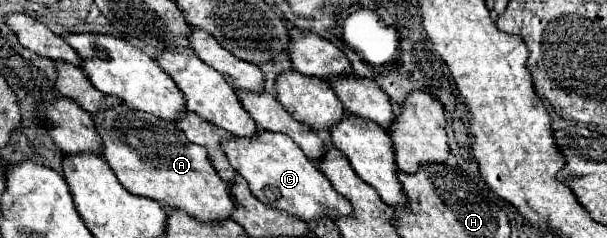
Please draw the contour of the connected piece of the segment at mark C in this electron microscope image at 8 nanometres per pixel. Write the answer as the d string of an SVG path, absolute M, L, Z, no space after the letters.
M259 129L255 137L229 137L221 141L221 147L231 163L231 167L245 177L251 193L269 207L297 215L303 221L313 221L317 217L327 217L329 209L339 211L339 215L351 215L351 205L331 187L329 179L317 169L317 165L303 155L303 151L283 133L271 133Z

